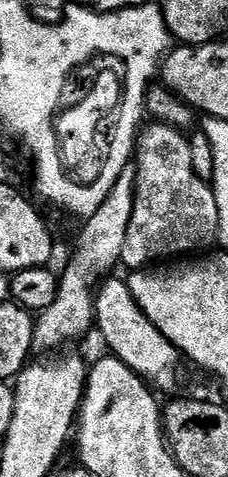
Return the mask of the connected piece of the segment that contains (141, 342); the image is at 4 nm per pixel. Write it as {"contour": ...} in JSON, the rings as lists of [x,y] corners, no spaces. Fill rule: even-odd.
{"contour":[[[123,278],[104,280],[96,296],[95,326],[111,354],[120,359],[135,375],[147,381],[157,392],[172,391],[180,383],[182,356],[169,339],[148,320],[146,313],[134,301]],[[160,390],[160,391],[159,391]]]}

